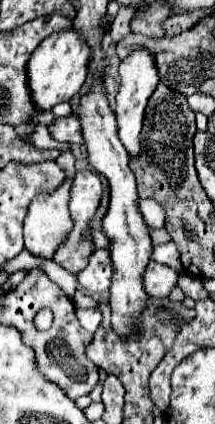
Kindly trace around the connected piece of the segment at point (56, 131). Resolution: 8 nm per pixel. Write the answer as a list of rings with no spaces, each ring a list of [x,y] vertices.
[[[74,116],[68,118],[58,118],[52,126],[50,126],[50,136],[58,142],[66,142],[66,144],[84,144],[84,136],[80,132],[80,120]]]

